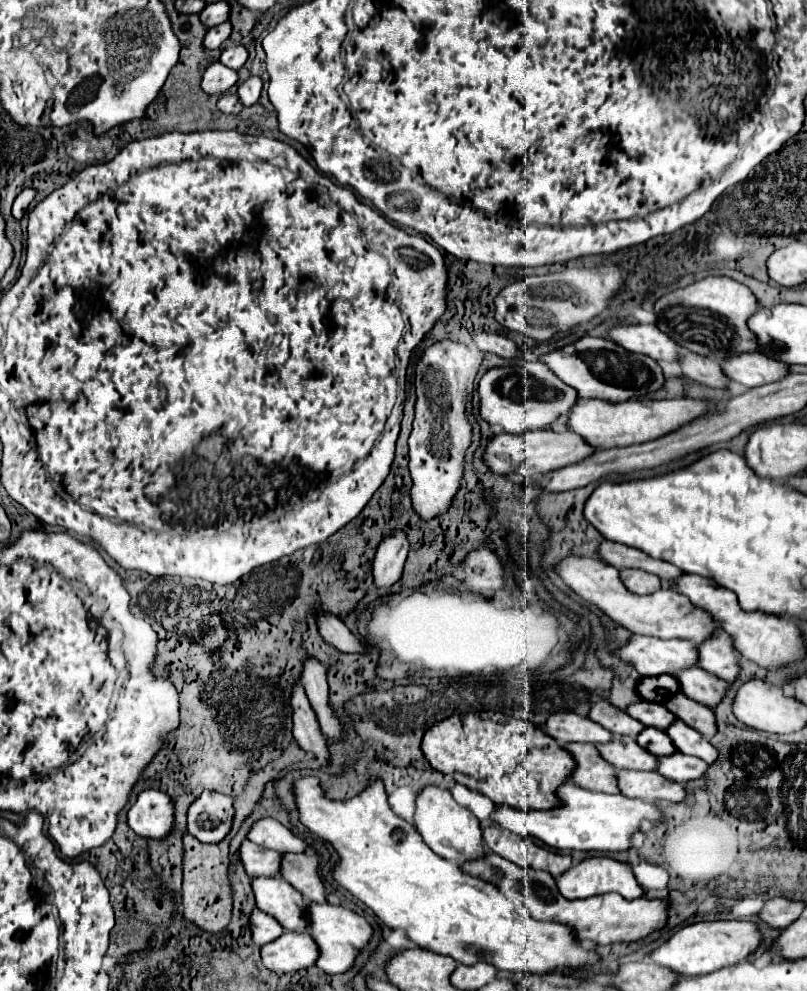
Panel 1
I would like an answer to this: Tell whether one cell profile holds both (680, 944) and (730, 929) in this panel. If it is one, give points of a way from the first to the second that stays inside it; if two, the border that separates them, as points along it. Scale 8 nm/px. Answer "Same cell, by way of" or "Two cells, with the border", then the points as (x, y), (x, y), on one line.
Same cell, by way of (691, 935)

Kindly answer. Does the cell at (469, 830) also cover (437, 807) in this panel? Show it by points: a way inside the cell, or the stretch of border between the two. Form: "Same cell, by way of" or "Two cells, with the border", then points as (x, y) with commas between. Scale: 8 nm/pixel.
Same cell, by way of (452, 817)

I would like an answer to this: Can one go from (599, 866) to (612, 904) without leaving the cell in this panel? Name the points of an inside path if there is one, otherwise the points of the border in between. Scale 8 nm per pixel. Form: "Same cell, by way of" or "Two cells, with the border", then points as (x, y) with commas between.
Two cells, with the border (556, 879), (561, 896), (569, 900), (590, 898), (591, 896), (608, 893), (617, 893), (623, 896), (625, 900), (634, 900), (644, 896)

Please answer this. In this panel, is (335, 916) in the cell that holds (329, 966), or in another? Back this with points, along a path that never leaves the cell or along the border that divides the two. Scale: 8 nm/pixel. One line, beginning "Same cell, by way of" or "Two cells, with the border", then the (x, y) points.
Same cell, by way of (328, 941)

